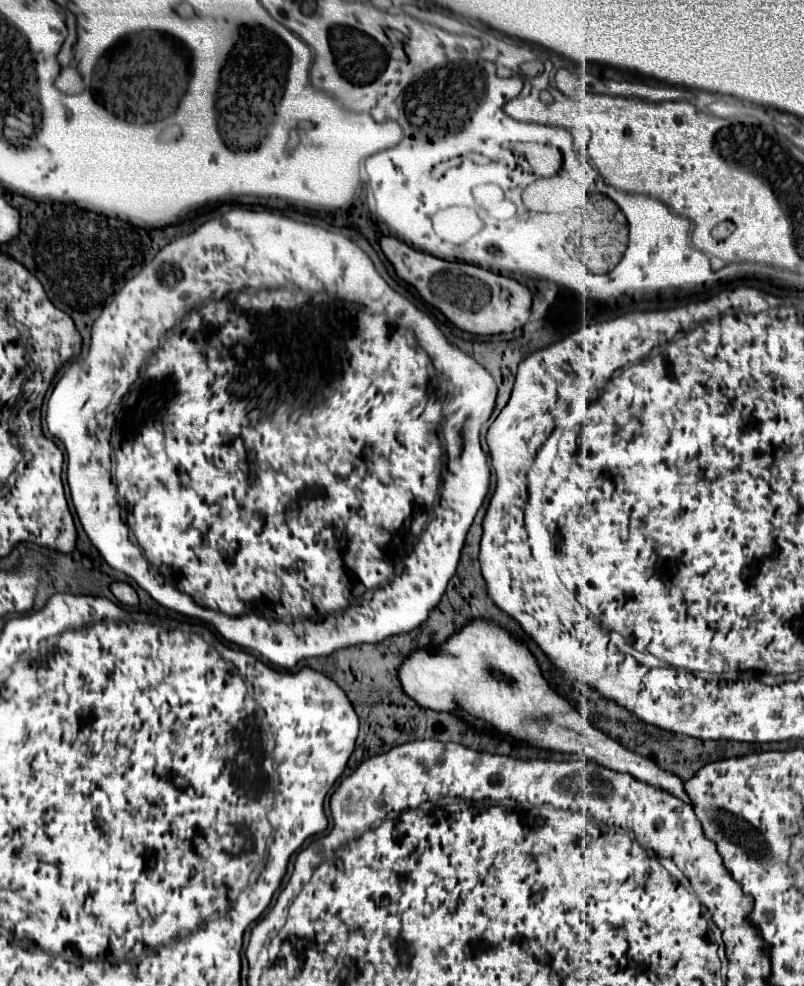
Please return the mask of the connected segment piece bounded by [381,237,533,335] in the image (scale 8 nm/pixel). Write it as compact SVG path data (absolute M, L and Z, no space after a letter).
M383 237L381 249L391 261L395 273L405 283L413 285L417 293L433 307L437 307L457 329L471 335L499 335L523 327L531 319L533 295L521 283L495 275L477 265L437 259L433 255L411 249L395 237Z

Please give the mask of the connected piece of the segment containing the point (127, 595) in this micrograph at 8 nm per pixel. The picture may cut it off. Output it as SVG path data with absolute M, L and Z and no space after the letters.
M123 581L111 583L111 593L113 593L113 595L117 597L117 601L123 603L123 605L131 605L131 607L137 607L137 605L139 605L137 591L135 591L129 583L123 583Z

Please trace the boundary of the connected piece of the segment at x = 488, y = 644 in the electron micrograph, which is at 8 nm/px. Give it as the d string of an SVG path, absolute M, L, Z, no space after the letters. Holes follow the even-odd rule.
M469 619L463 629L455 631L439 647L413 649L399 665L399 681L405 695L425 709L451 711L455 705L461 705L467 713L489 721L501 733L527 741L533 747L579 753L589 761L613 771L629 773L637 781L645 781L647 785L693 805L683 781L675 773L659 769L651 759L625 749L615 739L591 727L565 697L549 687L527 645L489 619ZM497 673L507 675L513 681L499 681L495 677Z

